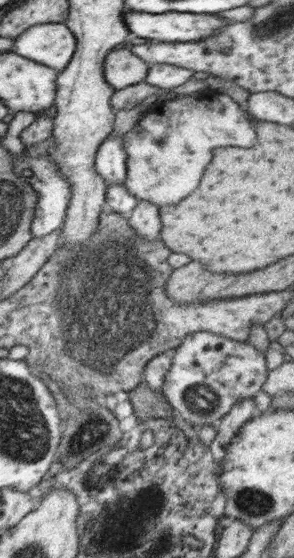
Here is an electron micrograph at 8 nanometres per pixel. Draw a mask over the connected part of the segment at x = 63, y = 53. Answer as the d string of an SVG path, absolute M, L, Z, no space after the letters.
M40 23L16 39L16 53L36 63L62 71L74 55L77 39L62 23Z

